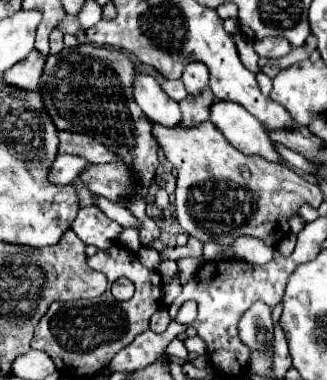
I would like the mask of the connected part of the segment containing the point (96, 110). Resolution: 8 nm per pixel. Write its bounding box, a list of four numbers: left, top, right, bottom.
[42,45,160,247]

